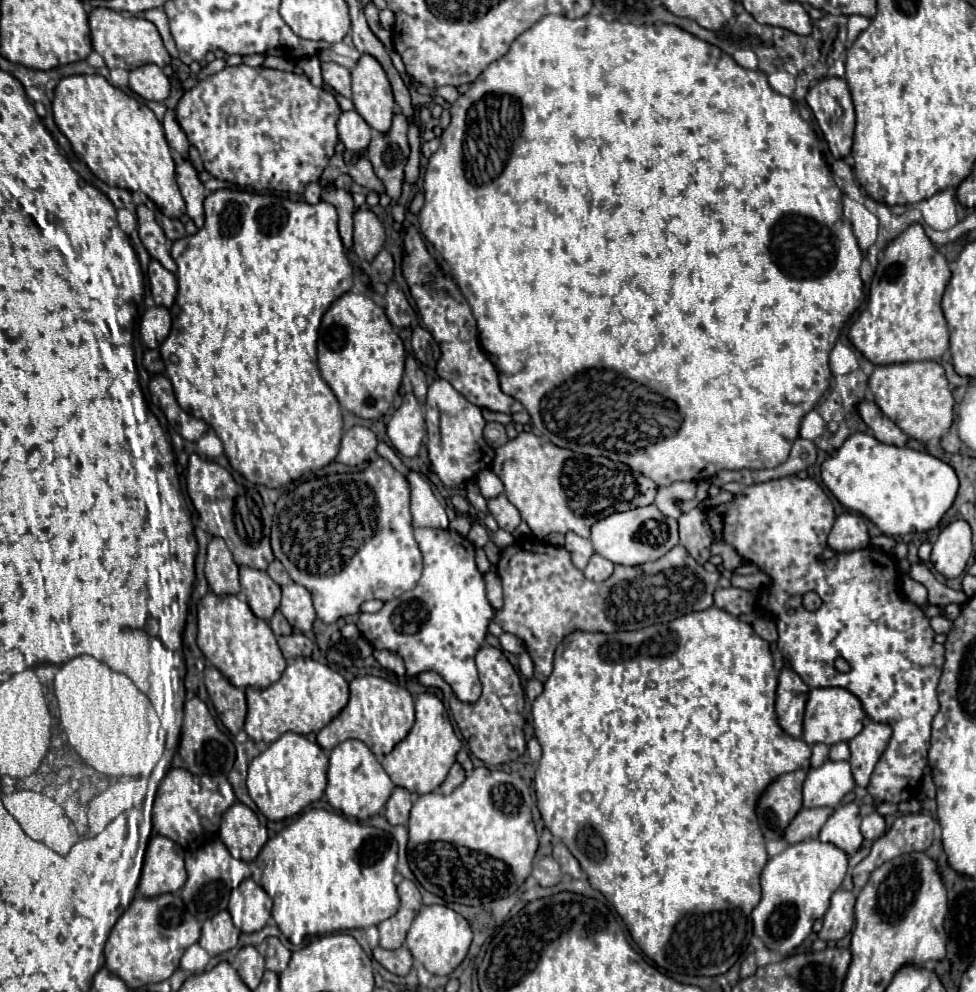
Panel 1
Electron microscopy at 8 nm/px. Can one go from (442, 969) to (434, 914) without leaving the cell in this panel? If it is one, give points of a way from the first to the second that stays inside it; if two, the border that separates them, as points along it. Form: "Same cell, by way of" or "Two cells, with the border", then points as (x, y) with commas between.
Same cell, by way of (437, 961)

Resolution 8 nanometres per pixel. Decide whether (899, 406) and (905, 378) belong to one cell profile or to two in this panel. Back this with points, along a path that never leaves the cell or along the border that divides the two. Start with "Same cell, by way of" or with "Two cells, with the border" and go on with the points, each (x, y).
Same cell, by way of (893, 392)

